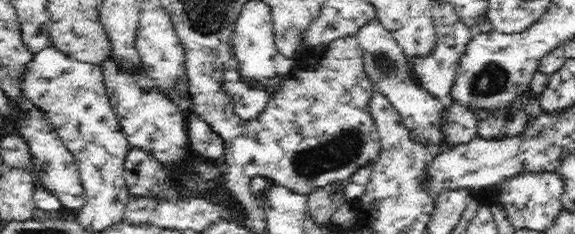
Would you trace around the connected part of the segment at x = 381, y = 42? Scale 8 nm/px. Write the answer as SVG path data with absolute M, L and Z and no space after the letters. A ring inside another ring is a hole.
M379 18L372 20L365 27L361 27L354 36L363 52L365 69L376 91L385 95L399 112L413 142L427 146L436 153L455 146L448 141L444 128L451 107L448 97L437 97L426 89L416 77L413 58L405 55L403 48L395 41L393 33L381 24Z

